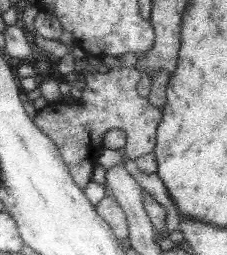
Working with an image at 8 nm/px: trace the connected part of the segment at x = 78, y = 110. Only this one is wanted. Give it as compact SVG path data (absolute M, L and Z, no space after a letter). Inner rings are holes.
M109 68L105 74L89 74L85 78L85 90L84 98L78 102L55 102L48 103L42 109L39 109L35 113L33 120L36 120L37 128L40 128L42 133L49 136L49 139L53 140L56 147L60 151L60 155L64 159L64 163L68 167L68 171L72 175L72 179L81 189L85 188L85 185L90 182L91 169L96 164L99 151L102 149L101 138L105 134L107 128L119 128L127 136L127 154L132 163L134 159L143 156L144 154L151 153L154 149L156 142L156 130L157 124L161 120L162 112L160 109L151 106L146 98L141 98L137 94L137 81L139 81L141 72L138 72L135 68Z

